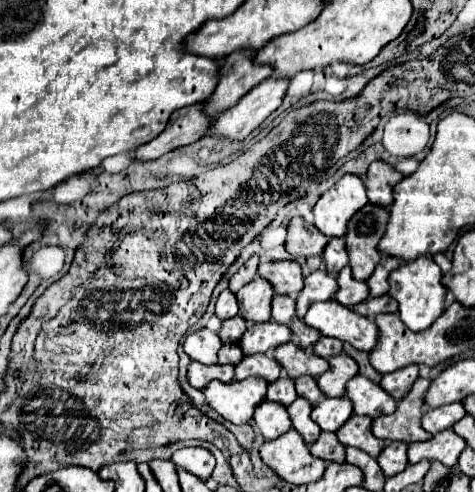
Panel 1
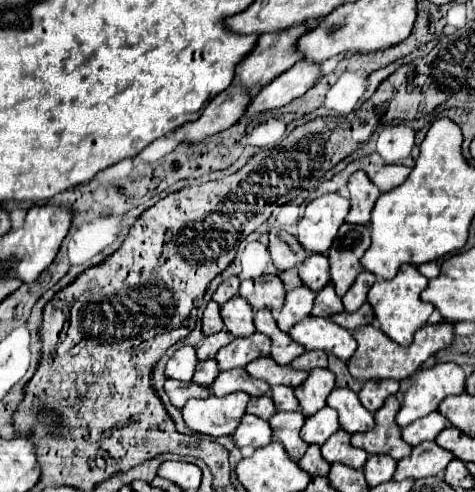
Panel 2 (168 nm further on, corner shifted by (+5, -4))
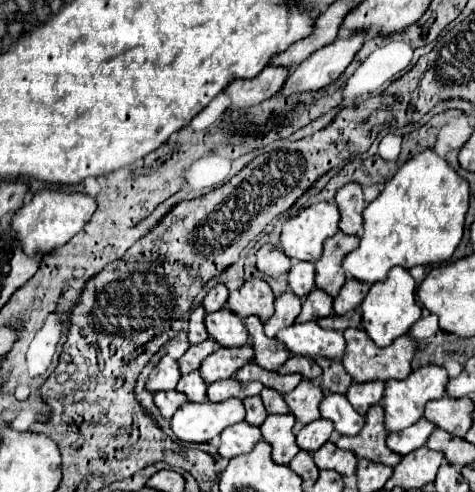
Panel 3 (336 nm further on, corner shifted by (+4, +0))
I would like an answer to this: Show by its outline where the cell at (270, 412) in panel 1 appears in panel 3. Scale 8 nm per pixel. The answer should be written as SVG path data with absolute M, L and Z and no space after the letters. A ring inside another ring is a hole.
M237 422L221 434L221 444L219 444L219 454L223 458L235 458L239 454L245 454L253 450L253 444L261 442L261 428L259 426L249 426L249 422Z

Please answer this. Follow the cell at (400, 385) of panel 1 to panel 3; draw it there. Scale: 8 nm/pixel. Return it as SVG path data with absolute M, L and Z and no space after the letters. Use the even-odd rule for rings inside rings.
M373 380L373 382L365 382L365 384L351 384L351 388L347 390L347 400L353 404L353 408L359 414L367 414L367 410L373 404L379 404L381 398L385 394L385 382L381 380Z

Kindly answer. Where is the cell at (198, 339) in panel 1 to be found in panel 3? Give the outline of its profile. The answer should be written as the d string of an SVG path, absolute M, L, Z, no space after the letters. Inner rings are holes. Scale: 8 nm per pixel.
M165 354L165 356L159 360L159 364L153 368L153 372L149 374L147 388L149 388L151 392L175 390L179 378L181 378L181 372L177 370L177 360L171 358L169 354Z

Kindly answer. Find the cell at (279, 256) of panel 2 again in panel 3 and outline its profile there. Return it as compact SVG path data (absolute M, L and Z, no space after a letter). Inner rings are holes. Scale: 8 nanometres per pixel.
M263 244L259 250L257 250L257 260L255 260L255 266L271 276L271 278L279 278L279 276L285 276L291 268L293 260L291 258L285 258L285 252L273 244Z

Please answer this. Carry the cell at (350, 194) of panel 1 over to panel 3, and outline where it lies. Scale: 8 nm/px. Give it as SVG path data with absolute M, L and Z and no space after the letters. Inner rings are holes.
M317 202L303 208L283 224L281 248L297 260L317 262L323 242L339 232L339 210L335 202Z

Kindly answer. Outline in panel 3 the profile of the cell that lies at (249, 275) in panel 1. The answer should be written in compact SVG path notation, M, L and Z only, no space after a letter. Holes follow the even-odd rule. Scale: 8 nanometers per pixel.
M217 284L209 290L209 294L203 298L203 306L205 306L205 312L215 312L215 310L221 310L227 302L227 296L229 296L229 290L225 284Z

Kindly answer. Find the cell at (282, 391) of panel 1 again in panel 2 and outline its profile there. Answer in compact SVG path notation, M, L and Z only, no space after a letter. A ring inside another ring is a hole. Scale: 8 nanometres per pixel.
M260 396L260 398L250 398L246 412L254 414L254 416L258 416L262 420L268 420L276 412L276 408L272 406L272 400L268 396Z

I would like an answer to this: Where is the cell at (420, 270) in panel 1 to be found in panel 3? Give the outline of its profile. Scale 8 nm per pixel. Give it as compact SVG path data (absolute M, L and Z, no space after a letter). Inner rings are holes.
M395 266L389 272L387 280L375 282L361 304L361 312L363 312L363 328L369 332L373 342L377 342L377 346L389 346L395 338L407 334L423 312L423 308L415 300L415 280L409 274L409 270Z

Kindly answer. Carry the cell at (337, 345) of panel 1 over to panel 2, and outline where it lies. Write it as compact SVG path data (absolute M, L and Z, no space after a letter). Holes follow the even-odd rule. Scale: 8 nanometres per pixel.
M316 350L304 352L296 360L290 362L290 366L294 370L306 370L306 372L310 372L314 368L326 368L326 364L328 364L328 358L326 358L326 354L322 350L320 352L316 352Z

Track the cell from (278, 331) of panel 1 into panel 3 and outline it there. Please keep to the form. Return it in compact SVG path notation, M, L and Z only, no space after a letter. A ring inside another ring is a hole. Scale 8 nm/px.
M245 344L239 348L223 348L219 346L211 356L207 356L201 364L201 376L207 384L215 380L231 378L241 366L253 360L253 344Z

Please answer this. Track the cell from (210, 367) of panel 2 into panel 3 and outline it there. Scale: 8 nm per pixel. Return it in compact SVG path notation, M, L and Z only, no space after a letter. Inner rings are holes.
M199 370L193 372L193 374L185 374L179 380L175 390L185 392L191 402L205 402L207 400L207 384L201 382L201 372Z

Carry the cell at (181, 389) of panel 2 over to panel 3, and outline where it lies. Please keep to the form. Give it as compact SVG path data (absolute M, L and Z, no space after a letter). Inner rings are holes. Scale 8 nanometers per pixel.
M167 390L167 392L157 392L155 394L155 404L161 408L161 414L169 420L173 414L175 414L175 410L181 406L181 404L185 404L187 402L187 398L185 398L185 394L181 394L181 392L177 392L177 390Z

